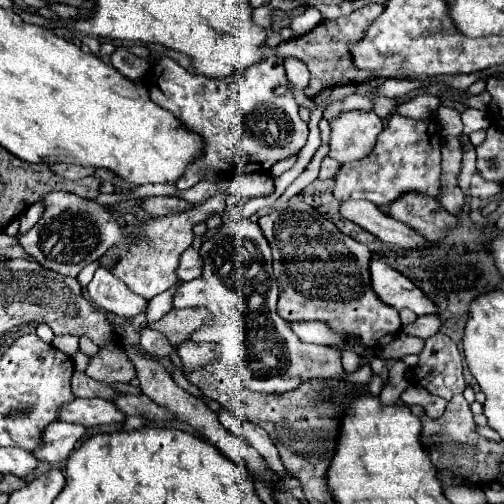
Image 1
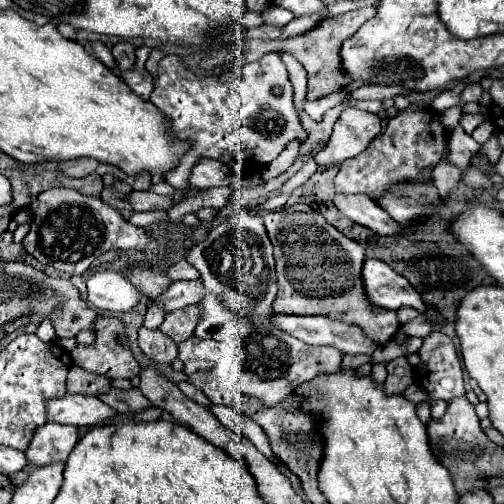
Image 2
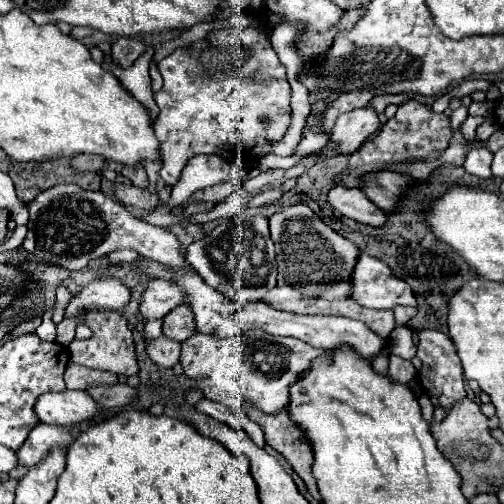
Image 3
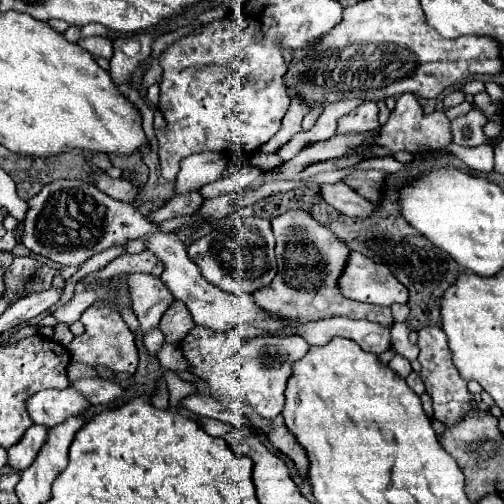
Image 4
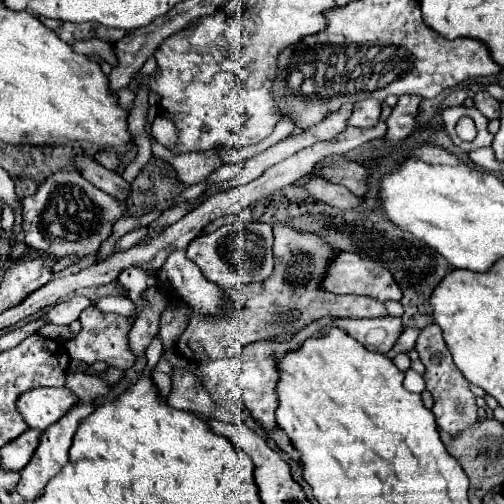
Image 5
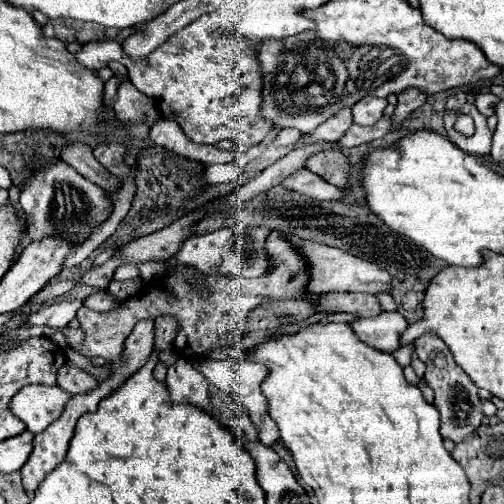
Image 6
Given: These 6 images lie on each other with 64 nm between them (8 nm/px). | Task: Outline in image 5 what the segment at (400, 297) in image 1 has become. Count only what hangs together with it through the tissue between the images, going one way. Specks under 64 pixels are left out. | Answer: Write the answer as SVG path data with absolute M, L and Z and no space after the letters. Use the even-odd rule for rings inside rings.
M338 252L330 260L320 288L334 294L372 296L380 302L400 300L402 296L398 284L386 268L354 252Z

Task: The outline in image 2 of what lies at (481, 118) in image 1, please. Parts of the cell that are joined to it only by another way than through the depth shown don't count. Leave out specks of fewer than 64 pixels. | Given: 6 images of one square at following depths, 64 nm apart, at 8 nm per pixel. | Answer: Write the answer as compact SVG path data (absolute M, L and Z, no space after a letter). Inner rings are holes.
M464 114L464 118L460 120L462 128L466 134L472 134L476 126L480 126L484 122L484 116L482 114Z

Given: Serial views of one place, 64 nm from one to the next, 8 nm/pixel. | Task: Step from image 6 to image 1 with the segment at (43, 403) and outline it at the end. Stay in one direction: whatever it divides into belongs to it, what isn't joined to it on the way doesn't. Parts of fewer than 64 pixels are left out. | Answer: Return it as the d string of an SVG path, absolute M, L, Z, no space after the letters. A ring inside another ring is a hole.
M74 398L68 404L58 408L58 420L72 422L80 426L98 426L98 424L112 424L122 422L126 416L114 408L112 402L102 398Z

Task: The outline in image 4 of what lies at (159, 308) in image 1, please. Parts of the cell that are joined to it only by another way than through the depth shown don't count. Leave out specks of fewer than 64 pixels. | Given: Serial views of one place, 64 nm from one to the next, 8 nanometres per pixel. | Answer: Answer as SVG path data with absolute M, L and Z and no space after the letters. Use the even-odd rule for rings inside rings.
M154 328L152 332L148 332L146 338L144 338L144 346L146 346L148 354L158 354L162 342L164 342L164 334L158 328Z

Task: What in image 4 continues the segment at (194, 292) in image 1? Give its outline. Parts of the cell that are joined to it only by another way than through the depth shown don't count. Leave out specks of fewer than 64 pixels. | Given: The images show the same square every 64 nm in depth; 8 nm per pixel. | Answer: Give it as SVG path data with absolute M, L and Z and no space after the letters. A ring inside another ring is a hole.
M126 274L126 284L130 288L134 314L140 322L140 328L134 332L134 338L142 340L146 332L158 326L162 314L172 304L174 296L168 292L166 284L152 274Z

